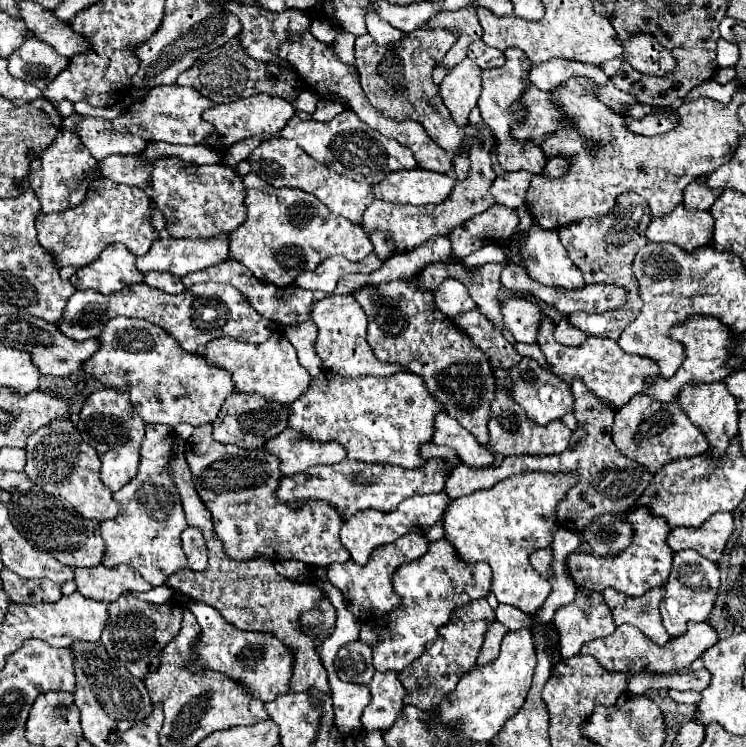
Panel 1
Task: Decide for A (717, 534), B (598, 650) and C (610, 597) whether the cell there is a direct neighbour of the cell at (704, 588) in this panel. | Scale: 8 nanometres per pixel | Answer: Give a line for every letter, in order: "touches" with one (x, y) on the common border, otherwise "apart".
A: touches (697, 552)
B: touches (686, 627)
C: touches (660, 614)

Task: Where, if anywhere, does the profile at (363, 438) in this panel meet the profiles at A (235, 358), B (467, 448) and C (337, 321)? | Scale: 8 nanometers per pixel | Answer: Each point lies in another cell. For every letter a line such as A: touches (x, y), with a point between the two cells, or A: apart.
A: touches (303, 393)
B: touches (432, 423)
C: touches (361, 376)

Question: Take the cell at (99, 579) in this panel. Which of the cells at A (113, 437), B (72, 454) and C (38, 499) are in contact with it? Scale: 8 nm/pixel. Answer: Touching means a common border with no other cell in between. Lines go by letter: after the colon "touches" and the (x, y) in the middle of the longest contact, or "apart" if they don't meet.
A: apart
B: apart
C: touches (86, 566)

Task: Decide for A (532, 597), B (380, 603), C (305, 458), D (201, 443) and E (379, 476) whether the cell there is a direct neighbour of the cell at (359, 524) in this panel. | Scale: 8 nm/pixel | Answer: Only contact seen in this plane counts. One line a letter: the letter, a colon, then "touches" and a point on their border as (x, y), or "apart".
A: touches (444, 511)
B: touches (384, 544)
C: apart
D: touches (341, 541)
E: touches (393, 509)

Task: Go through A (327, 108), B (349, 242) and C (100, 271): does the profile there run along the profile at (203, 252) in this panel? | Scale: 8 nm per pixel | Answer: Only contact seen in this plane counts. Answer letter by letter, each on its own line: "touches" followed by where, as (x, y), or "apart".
A: apart
B: touches (228, 246)
C: touches (137, 267)

